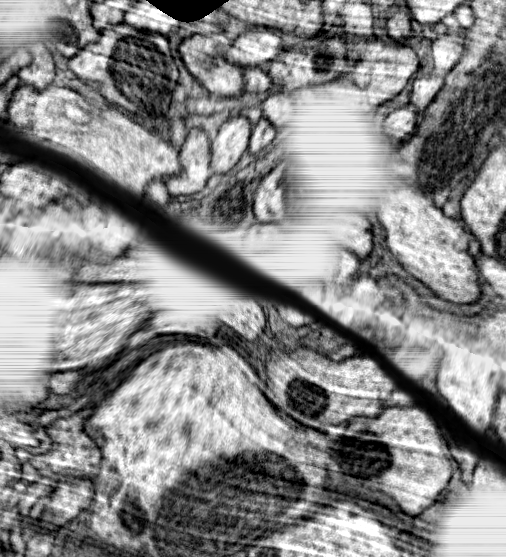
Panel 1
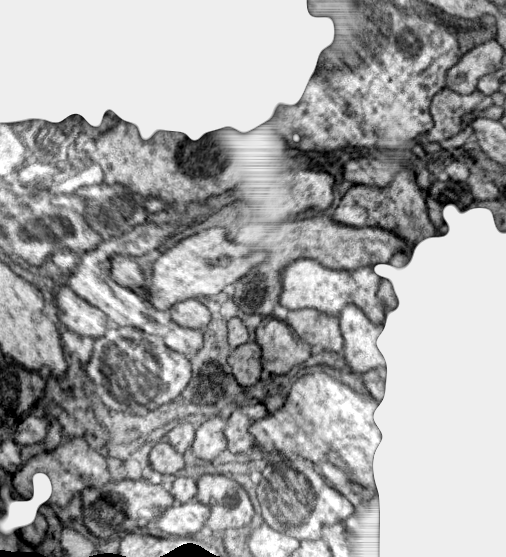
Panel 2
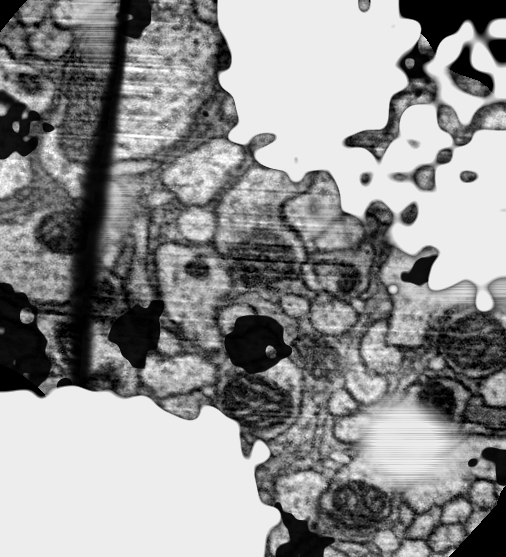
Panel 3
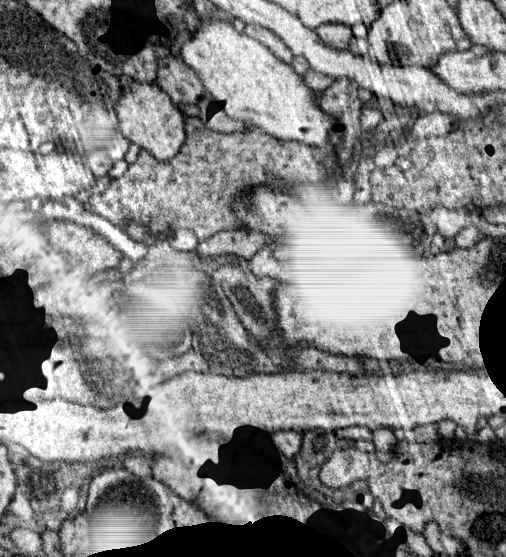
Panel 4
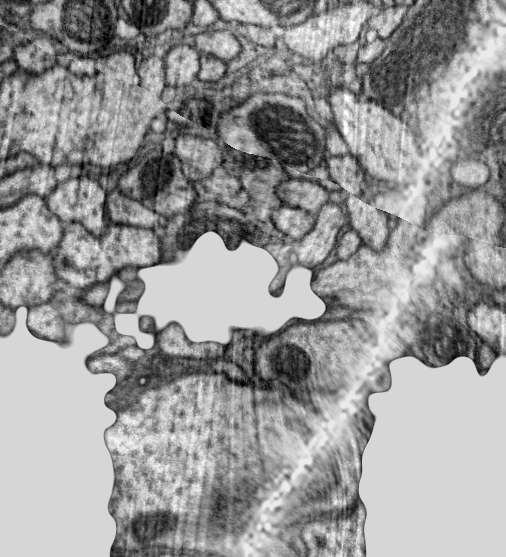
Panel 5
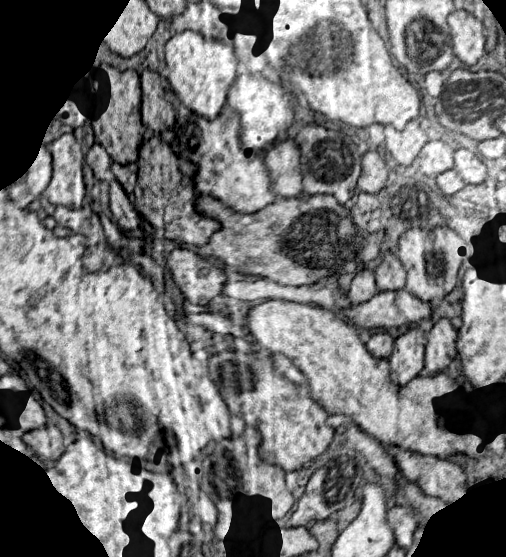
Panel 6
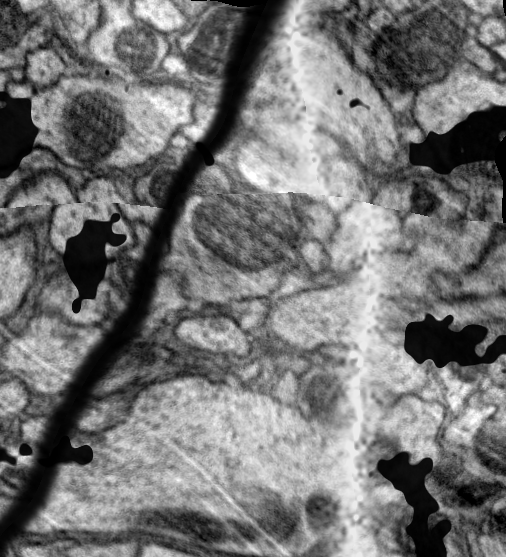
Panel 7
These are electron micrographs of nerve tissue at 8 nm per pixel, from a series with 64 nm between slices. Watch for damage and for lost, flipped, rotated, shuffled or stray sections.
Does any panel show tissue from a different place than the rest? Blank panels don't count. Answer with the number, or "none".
4

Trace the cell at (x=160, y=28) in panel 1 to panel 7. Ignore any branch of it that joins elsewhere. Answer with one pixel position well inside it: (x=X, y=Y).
(x=153, y=8)

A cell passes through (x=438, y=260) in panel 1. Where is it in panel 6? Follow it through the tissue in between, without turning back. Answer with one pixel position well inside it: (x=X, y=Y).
(x=488, y=346)

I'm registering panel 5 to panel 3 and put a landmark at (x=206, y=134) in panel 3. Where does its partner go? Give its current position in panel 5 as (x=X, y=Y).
(x=172, y=366)

